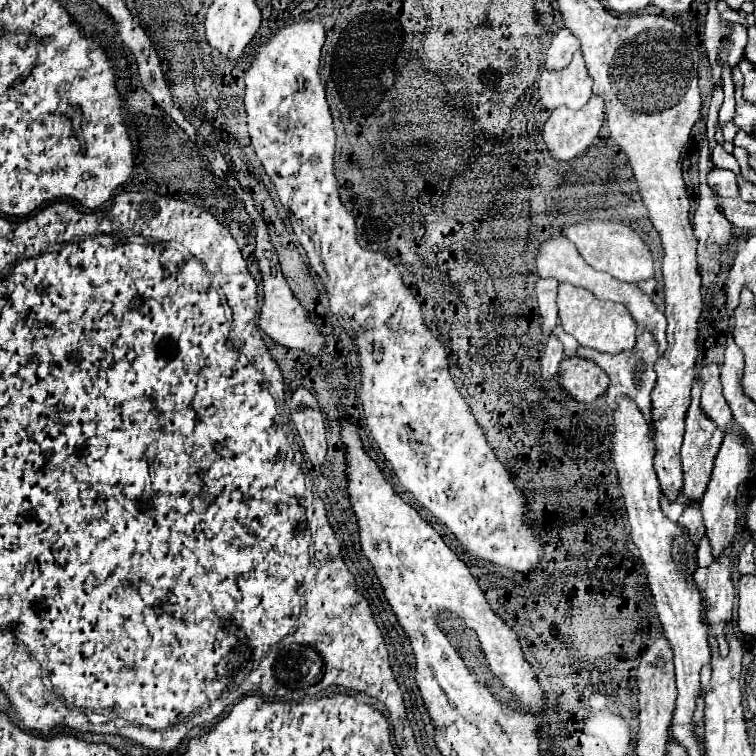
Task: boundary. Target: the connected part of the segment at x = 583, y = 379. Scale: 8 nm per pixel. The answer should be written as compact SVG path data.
M564 357L560 361L558 383L568 393L570 399L580 403L592 403L606 393L608 377L598 365L592 365L588 359Z

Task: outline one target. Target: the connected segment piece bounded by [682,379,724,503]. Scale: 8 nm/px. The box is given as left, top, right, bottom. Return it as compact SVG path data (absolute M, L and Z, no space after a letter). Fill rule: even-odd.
M694 381L692 387L692 403L688 409L688 417L686 417L686 433L684 433L684 445L682 445L682 471L684 471L684 487L682 487L682 495L686 497L686 501L700 501L706 485L710 481L710 473L714 467L714 457L722 445L724 433L720 429L716 429L716 425L712 425L712 421L708 421L708 417L704 417L704 413L700 413L700 381Z

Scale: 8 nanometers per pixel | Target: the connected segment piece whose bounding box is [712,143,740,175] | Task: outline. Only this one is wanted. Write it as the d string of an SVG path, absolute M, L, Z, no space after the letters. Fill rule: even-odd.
M719 143L712 152L712 160L716 167L733 171L736 175L740 173L740 167L735 157L727 153Z

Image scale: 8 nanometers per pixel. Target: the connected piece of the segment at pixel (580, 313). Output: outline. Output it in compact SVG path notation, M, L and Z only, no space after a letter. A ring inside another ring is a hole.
M568 283L558 285L556 303L562 329L570 333L582 347L614 355L632 349L632 345L636 343L636 321L632 319L628 309L624 309L624 305L612 301L600 301L592 297L592 293L588 293L586 289L576 289L574 285Z

